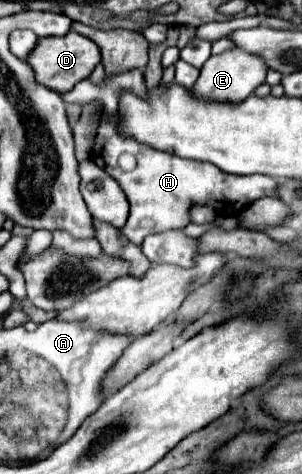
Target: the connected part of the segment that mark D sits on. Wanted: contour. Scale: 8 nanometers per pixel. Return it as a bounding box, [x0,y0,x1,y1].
[26,32,102,94]

